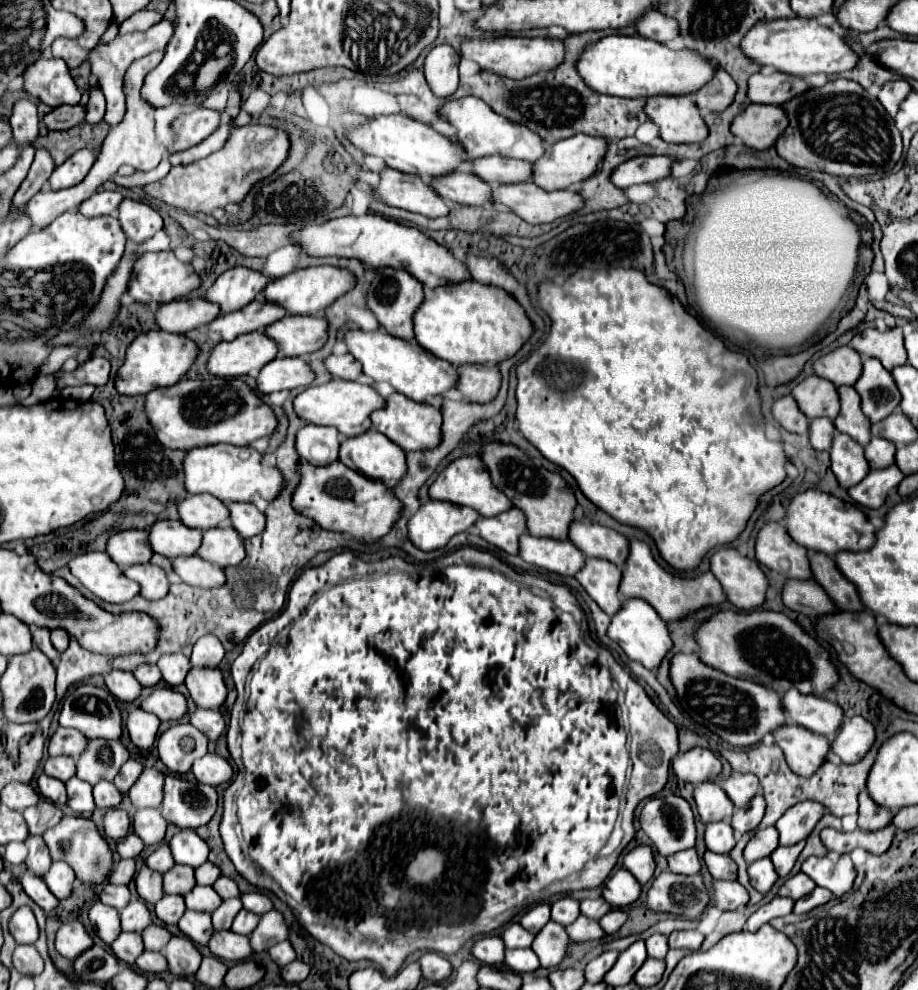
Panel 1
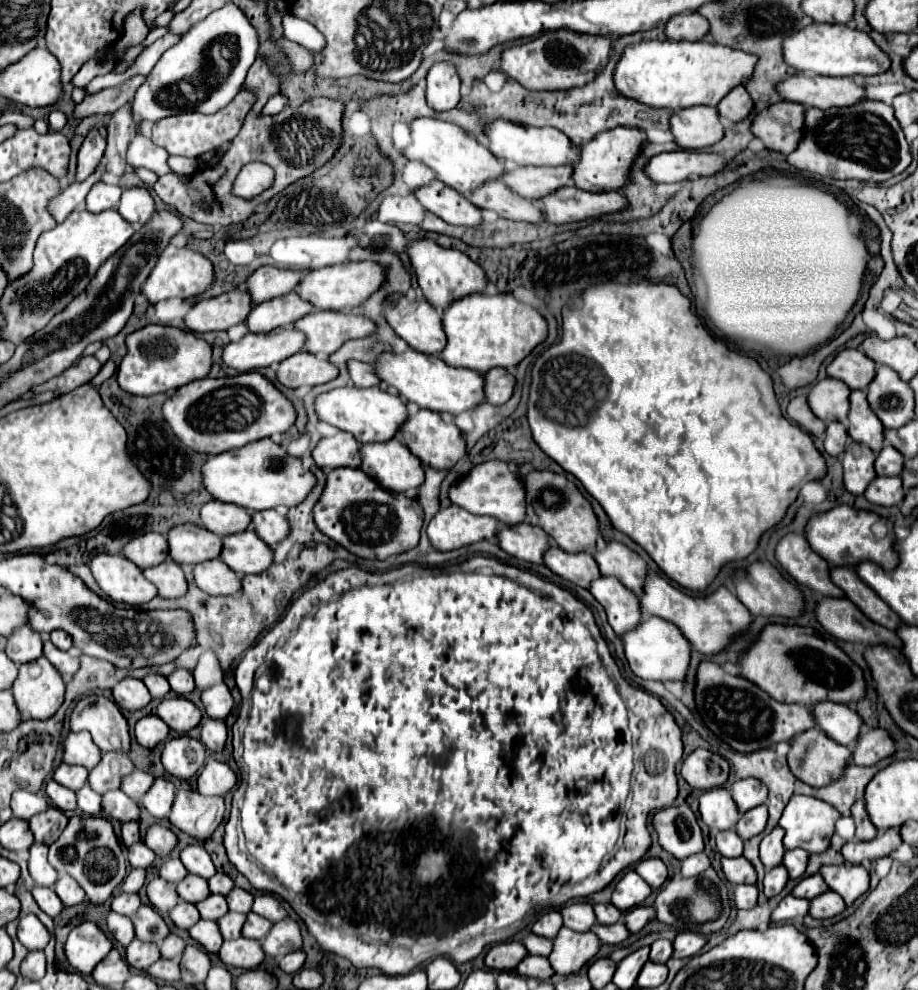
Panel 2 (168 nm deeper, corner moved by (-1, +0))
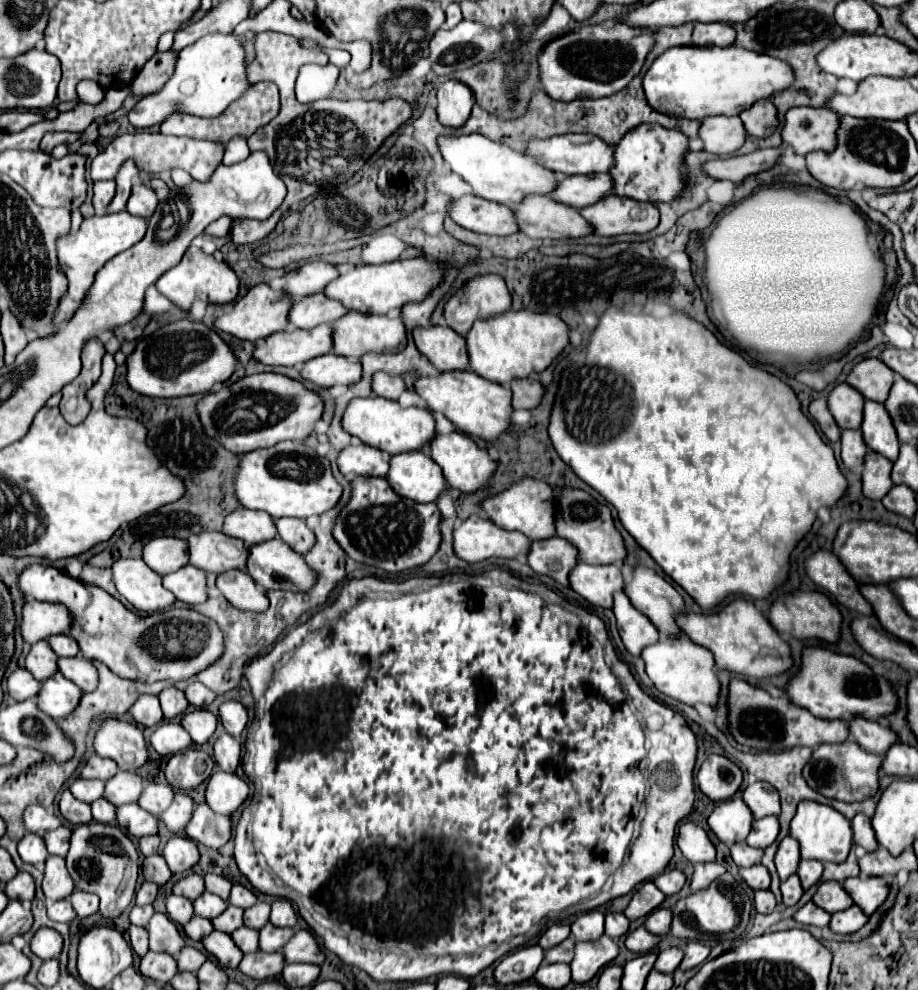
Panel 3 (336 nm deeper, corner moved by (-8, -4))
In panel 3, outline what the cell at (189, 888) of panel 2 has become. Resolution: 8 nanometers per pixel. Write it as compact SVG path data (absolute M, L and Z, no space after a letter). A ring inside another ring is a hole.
M208 891L194 901L194 913L204 919L214 919L216 915L222 915L226 907L228 907L228 903L224 899L220 899Z

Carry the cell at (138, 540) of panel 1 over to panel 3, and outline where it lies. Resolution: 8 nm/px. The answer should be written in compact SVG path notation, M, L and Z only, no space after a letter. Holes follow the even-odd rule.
M156 537L144 547L144 561L160 575L188 565L188 543L178 537Z

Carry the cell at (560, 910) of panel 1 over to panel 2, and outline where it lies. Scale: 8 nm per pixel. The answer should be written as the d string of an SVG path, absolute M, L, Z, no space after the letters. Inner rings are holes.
M569 903L561 907L563 925L573 931L589 931L595 923L595 913L589 903Z

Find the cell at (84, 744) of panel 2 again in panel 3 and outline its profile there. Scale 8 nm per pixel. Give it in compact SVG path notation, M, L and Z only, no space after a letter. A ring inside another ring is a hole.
M98 755L90 757L88 763L82 767L82 777L84 779L100 779L100 781L108 781L112 779L112 775L116 775L118 765L112 759L102 759Z

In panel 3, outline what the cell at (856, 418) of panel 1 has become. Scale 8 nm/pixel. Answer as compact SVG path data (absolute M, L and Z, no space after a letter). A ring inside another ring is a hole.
M866 401L862 433L864 433L866 445L872 451L888 457L890 461L896 461L898 437L896 437L896 429L892 425L892 419L882 403Z

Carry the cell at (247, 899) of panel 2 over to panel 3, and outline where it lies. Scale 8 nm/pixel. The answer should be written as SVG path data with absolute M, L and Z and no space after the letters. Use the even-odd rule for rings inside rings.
M256 903L254 907L244 911L244 925L258 931L260 927L264 927L264 923L268 923L268 915L270 915L270 905L268 903Z

